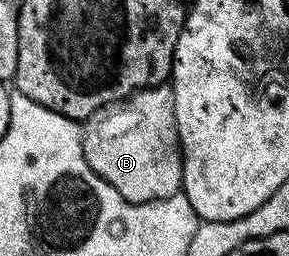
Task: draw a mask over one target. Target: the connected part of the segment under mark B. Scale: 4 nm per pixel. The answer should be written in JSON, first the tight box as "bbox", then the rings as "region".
{"bbox":[81,85,181,202],"region":[[[172,85],[148,86],[146,90],[136,90],[117,102],[99,107],[81,126],[81,147],[89,167],[129,202],[163,202],[178,193],[181,190],[181,141],[175,124]]]}

